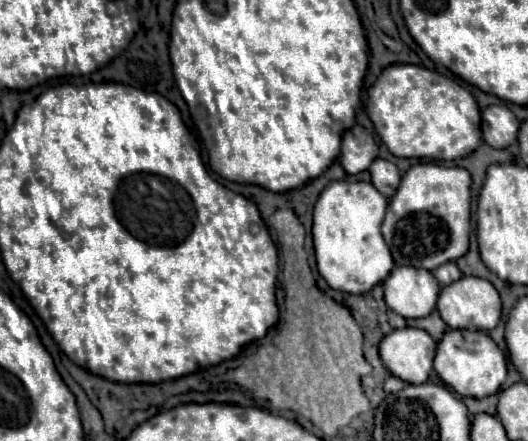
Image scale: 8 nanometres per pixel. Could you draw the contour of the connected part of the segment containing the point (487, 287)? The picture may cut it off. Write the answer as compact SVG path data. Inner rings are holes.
M462 276L454 284L448 284L442 288L438 298L438 312L450 328L478 328L478 330L490 332L496 328L500 320L502 306L500 306L500 296L496 288L488 280L476 278L476 276Z

